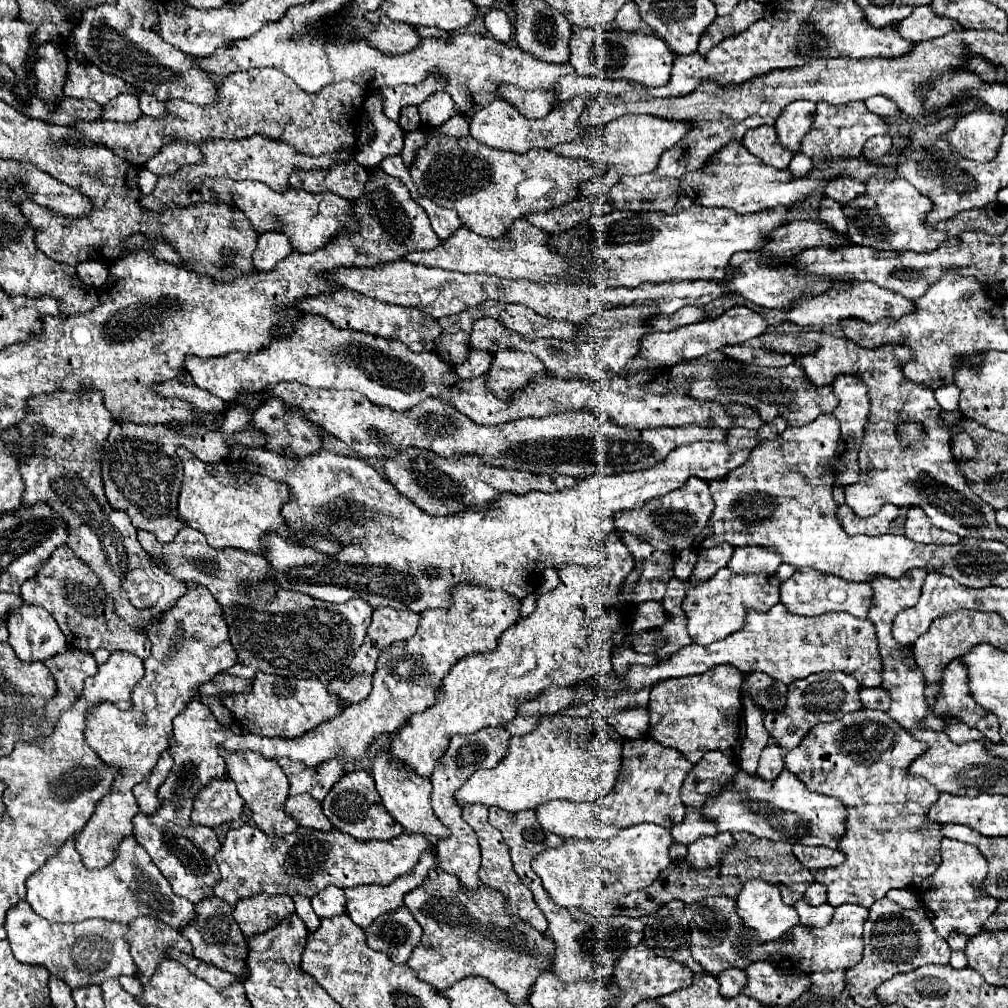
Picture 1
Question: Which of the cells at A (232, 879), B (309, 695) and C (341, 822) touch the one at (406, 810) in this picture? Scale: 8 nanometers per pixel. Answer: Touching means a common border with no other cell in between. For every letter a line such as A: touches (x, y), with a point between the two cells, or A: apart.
A: touches (420, 834)
B: apart
C: touches (385, 806)

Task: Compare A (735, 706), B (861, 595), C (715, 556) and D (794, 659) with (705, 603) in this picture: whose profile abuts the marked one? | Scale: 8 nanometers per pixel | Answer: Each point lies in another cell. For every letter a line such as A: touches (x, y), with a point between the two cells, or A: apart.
A: apart
B: touches (779, 591)
C: touches (708, 579)
D: touches (739, 628)

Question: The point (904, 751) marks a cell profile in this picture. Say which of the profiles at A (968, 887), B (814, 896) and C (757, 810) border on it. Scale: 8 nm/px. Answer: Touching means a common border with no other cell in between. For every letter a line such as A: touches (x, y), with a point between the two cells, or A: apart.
A: touches (937, 866)
B: touches (825, 887)
C: touches (825, 795)

